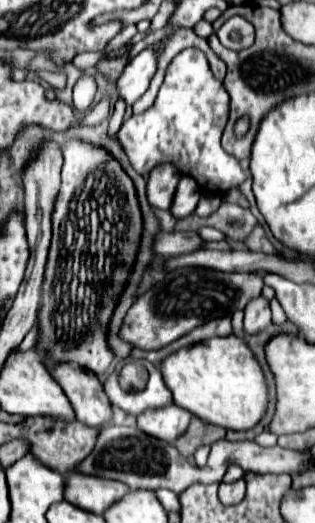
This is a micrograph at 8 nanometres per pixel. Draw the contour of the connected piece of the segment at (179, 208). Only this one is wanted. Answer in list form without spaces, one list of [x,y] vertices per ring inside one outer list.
[[[182,176],[180,184],[178,184],[178,190],[176,190],[176,196],[174,196],[174,204],[172,204],[172,214],[177,219],[186,218],[194,212],[196,204],[198,204],[198,198],[200,198],[200,190],[198,190],[198,184],[194,182],[194,178],[190,176]]]

